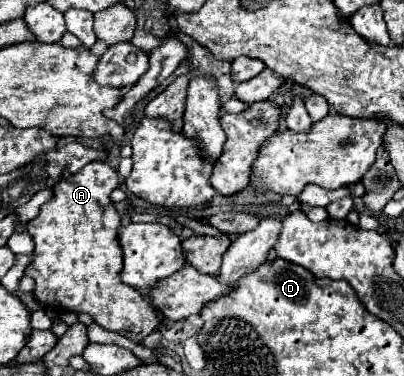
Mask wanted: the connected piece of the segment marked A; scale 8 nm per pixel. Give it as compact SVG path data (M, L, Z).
M100 160L86 164L78 174L64 172L62 180L54 186L54 198L42 206L40 214L32 222L19 224L16 232L28 230L34 240L34 252L32 252L34 258L26 266L24 274L34 278L36 282L34 296L42 306L58 314L86 312L102 328L118 332L140 344L148 334L156 332L162 326L162 320L158 318L150 302L144 300L136 288L130 288L122 284L122 280L118 280L118 272L122 270L122 252L118 248L120 216L114 210L114 204L110 202L110 192L116 186L118 186L118 172Z

